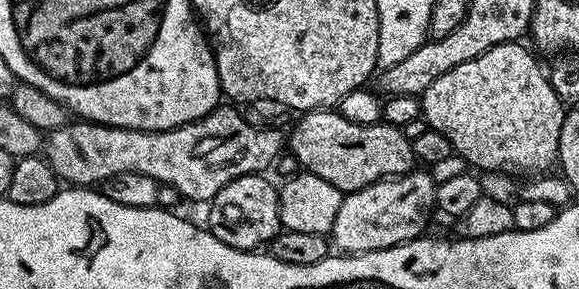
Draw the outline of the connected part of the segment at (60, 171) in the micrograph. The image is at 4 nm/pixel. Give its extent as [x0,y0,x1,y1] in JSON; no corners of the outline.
[45,104,285,204]

